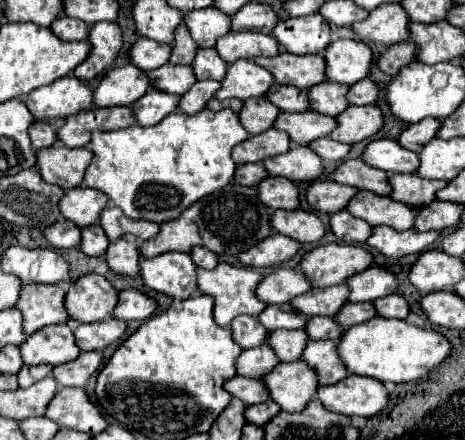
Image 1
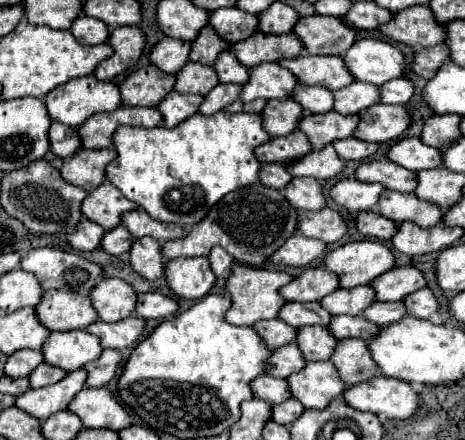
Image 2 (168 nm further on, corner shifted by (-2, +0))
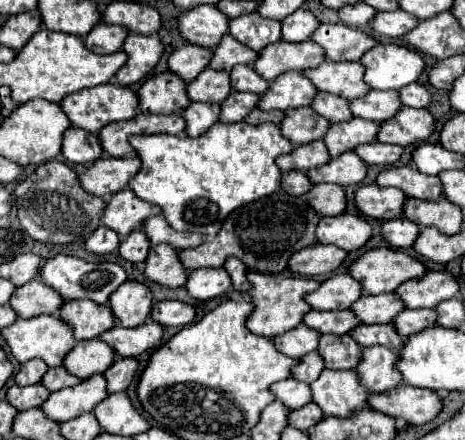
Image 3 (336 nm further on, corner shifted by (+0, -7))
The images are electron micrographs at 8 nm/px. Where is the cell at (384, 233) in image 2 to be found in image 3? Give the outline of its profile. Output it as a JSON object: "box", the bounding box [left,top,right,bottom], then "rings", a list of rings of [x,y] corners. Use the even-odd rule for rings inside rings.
{"box":[382,219,420,247],"rings":[[[408,219],[382,221],[382,237],[390,247],[410,247],[410,243],[414,243],[414,239],[418,237],[418,231],[420,227],[416,223],[410,223]]]}

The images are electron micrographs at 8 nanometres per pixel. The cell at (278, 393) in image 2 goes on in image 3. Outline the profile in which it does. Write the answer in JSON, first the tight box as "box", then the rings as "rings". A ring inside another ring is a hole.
{"box":[270,379,310,409],"rings":[[[284,379],[278,381],[270,387],[270,391],[274,393],[274,397],[284,403],[288,409],[298,409],[304,407],[306,403],[310,403],[310,387],[306,383],[300,383],[296,379]]]}

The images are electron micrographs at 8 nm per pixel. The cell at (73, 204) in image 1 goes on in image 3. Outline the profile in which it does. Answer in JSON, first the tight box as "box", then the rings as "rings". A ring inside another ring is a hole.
{"box":[100,189,160,239],"rings":[[[122,189],[114,193],[110,201],[106,201],[100,223],[112,231],[118,231],[118,235],[124,239],[130,231],[138,229],[138,223],[142,223],[142,219],[158,213],[160,211],[152,203],[138,199],[130,189]]]}

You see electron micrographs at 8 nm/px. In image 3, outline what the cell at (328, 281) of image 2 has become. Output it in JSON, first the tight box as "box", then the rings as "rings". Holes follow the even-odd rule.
{"box":[304,273,362,311],"rings":[[[340,273],[322,281],[316,291],[304,295],[304,301],[310,303],[312,309],[332,311],[332,309],[348,309],[360,295],[362,285],[348,273]]]}

